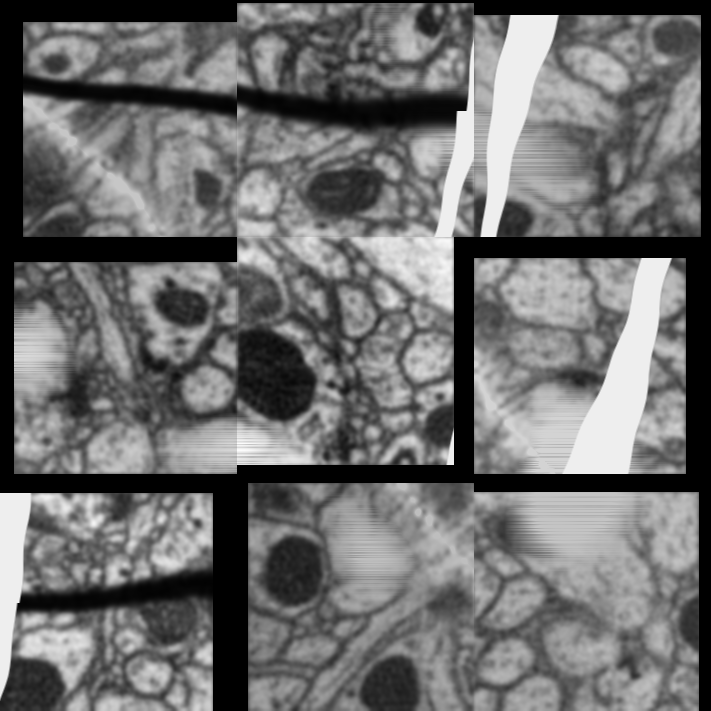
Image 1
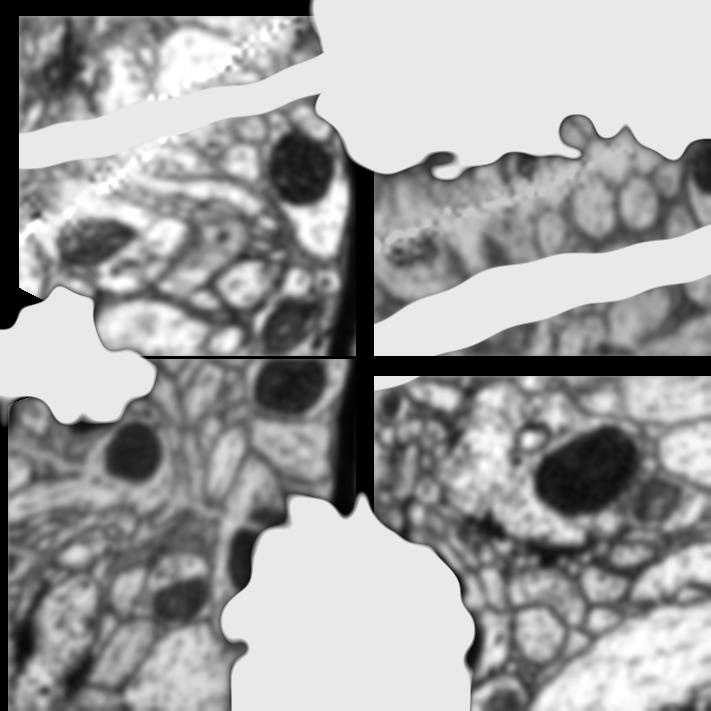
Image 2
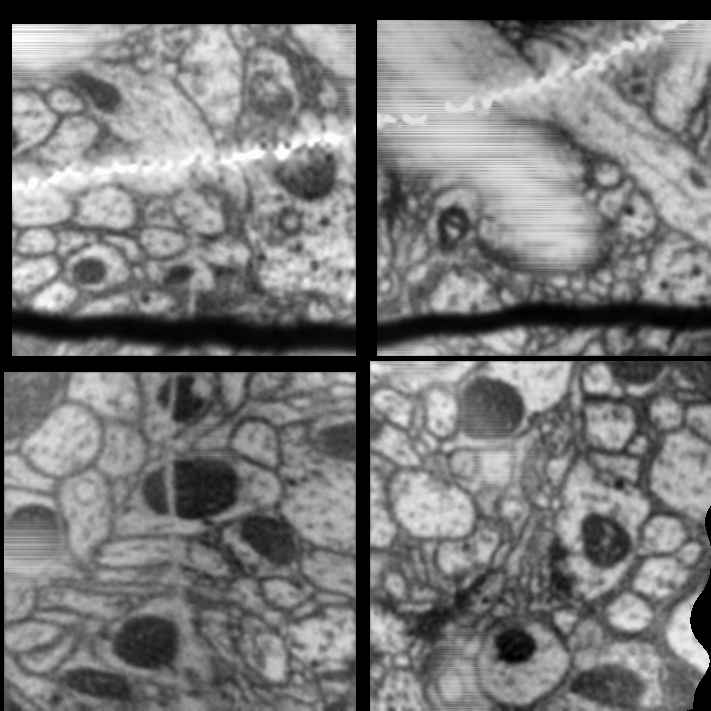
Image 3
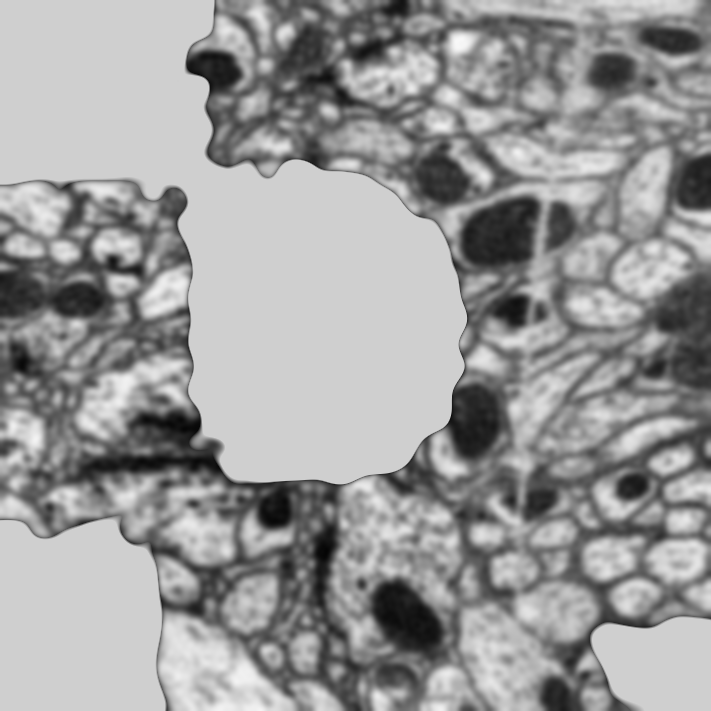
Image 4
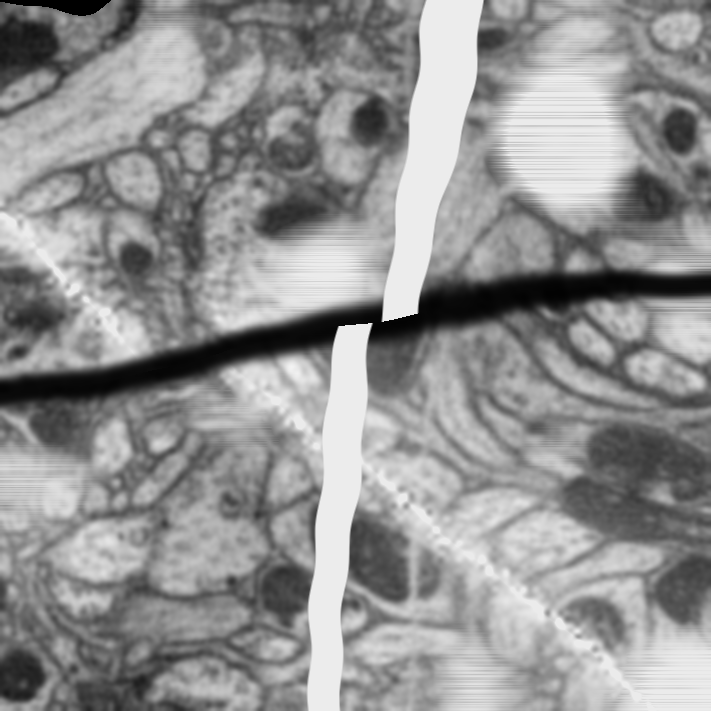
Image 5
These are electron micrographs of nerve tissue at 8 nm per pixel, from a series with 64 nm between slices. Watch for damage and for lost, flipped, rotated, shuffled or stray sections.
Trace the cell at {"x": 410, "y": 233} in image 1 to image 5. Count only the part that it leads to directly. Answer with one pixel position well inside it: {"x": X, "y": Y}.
{"x": 108, "y": 550}

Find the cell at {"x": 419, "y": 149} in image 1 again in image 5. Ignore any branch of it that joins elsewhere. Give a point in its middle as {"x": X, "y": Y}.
{"x": 109, "y": 450}

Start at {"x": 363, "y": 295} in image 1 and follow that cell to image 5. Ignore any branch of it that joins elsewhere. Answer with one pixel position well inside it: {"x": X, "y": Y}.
{"x": 195, "y": 146}

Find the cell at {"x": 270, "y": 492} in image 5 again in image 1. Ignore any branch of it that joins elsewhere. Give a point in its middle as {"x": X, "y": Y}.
{"x": 260, "y": 194}

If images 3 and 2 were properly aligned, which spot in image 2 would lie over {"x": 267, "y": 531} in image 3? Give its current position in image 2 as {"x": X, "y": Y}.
{"x": 187, "y": 604}

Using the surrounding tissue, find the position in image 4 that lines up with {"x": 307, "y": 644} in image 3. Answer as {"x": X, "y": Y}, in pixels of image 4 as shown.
{"x": 423, "y": 69}

